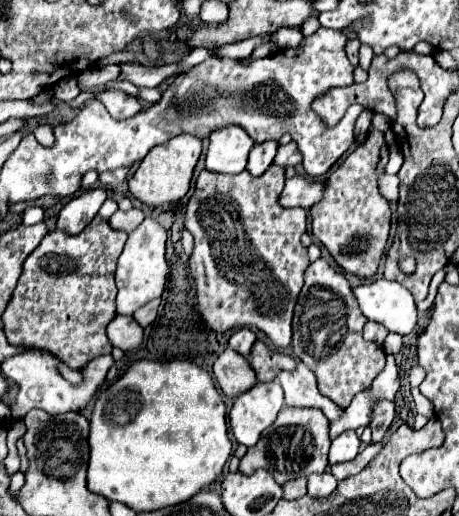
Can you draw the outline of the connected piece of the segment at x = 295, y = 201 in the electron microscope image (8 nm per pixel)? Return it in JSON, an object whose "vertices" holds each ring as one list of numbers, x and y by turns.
{"vertices":[[295,176,295,178,287,180,279,202,281,202,281,206,287,206,287,208,301,206,301,208,309,210,315,202,319,202,323,198,325,186,327,186,325,180,311,182,311,180,305,180,303,176]]}

